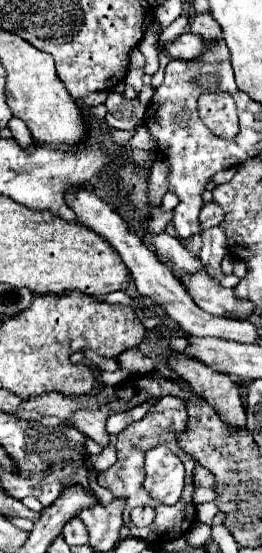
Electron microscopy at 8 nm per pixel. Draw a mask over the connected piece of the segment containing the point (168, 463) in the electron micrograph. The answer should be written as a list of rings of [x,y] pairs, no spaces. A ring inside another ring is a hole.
[[[158,446],[146,452],[148,478],[144,490],[158,502],[172,506],[180,500],[184,486],[184,466],[168,446]]]

